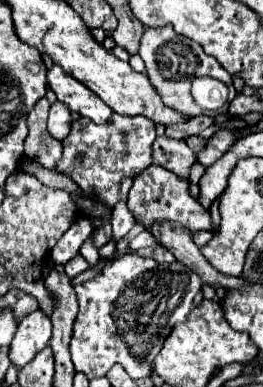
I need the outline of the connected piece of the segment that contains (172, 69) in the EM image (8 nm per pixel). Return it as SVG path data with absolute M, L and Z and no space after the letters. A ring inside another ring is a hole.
M166 25L166 27L160 27L160 29L146 29L144 31L144 37L142 37L142 43L140 43L140 51L138 55L144 59L146 63L146 75L150 79L150 83L158 89L162 101L176 109L178 113L186 115L186 117L196 117L196 115L202 115L202 113L208 113L204 109L200 109L196 105L196 101L192 99L190 95L190 83L194 77L214 77L214 79L220 79L228 85L230 89L230 95L228 95L228 103L236 97L236 89L232 85L232 77L230 73L210 55L204 53L204 49L194 43L194 41L186 41L186 39L178 39L172 25Z

